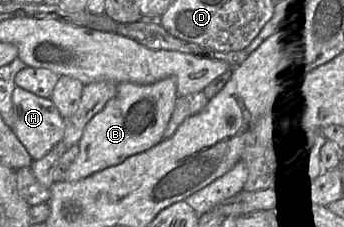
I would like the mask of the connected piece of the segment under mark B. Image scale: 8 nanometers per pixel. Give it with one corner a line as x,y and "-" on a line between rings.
173,77
151,84
117,84
117,94
85,126
77,144
79,154
67,170
66,181
80,181
161,142
177,98
177,85

